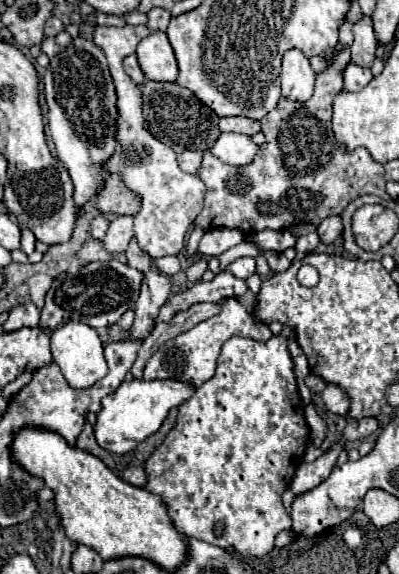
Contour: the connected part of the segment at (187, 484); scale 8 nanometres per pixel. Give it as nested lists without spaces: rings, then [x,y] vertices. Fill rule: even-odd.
[[[281,333],[269,341],[231,337],[223,345],[215,375],[179,407],[175,427],[147,459],[145,489],[163,499],[181,535],[219,547],[233,547],[247,557],[263,557],[275,547],[275,537],[291,529],[291,517],[281,503],[281,495],[301,465],[307,445],[309,425],[301,409],[287,339]]]

